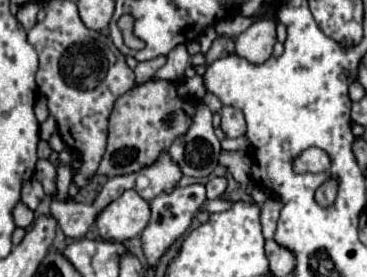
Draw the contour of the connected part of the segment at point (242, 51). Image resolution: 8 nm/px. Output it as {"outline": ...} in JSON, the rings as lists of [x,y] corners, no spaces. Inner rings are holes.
{"outline":[[[261,19],[243,31],[235,41],[235,53],[253,61],[263,63],[271,57],[273,45],[277,43],[277,19]]]}

